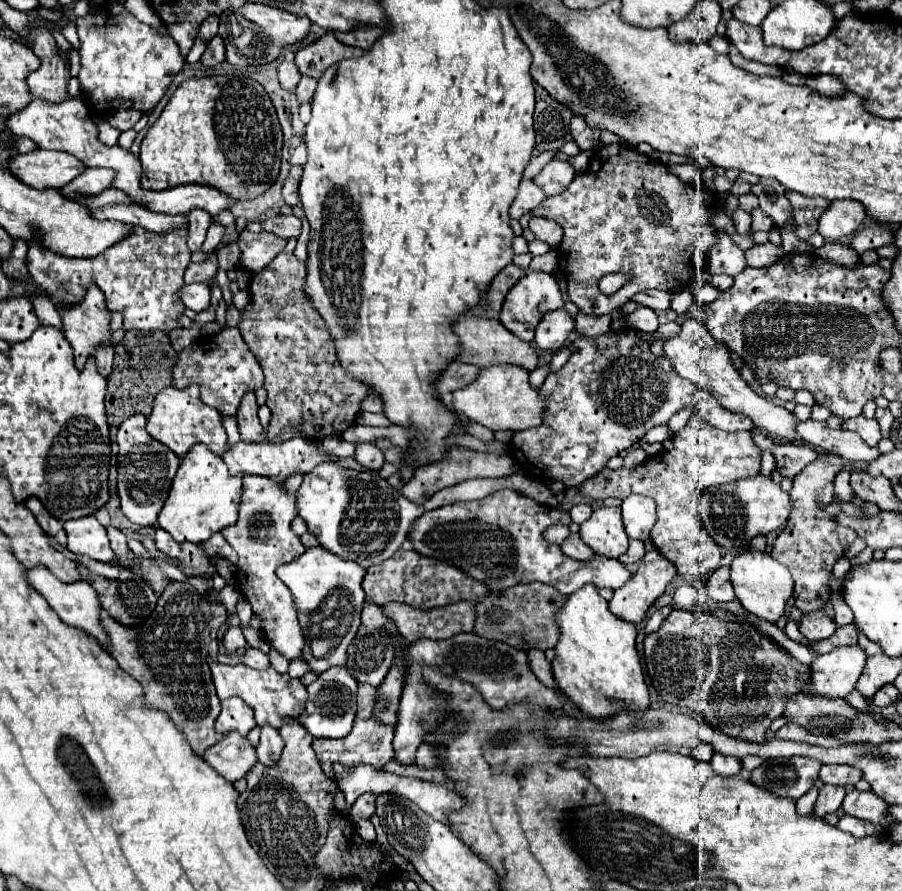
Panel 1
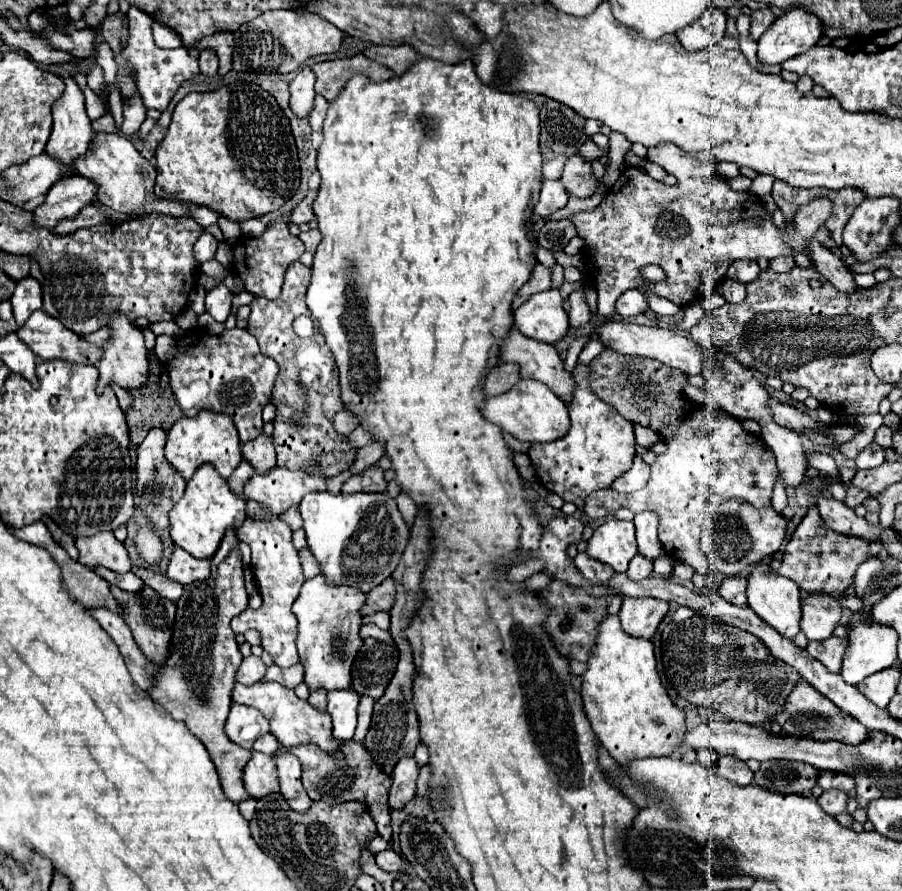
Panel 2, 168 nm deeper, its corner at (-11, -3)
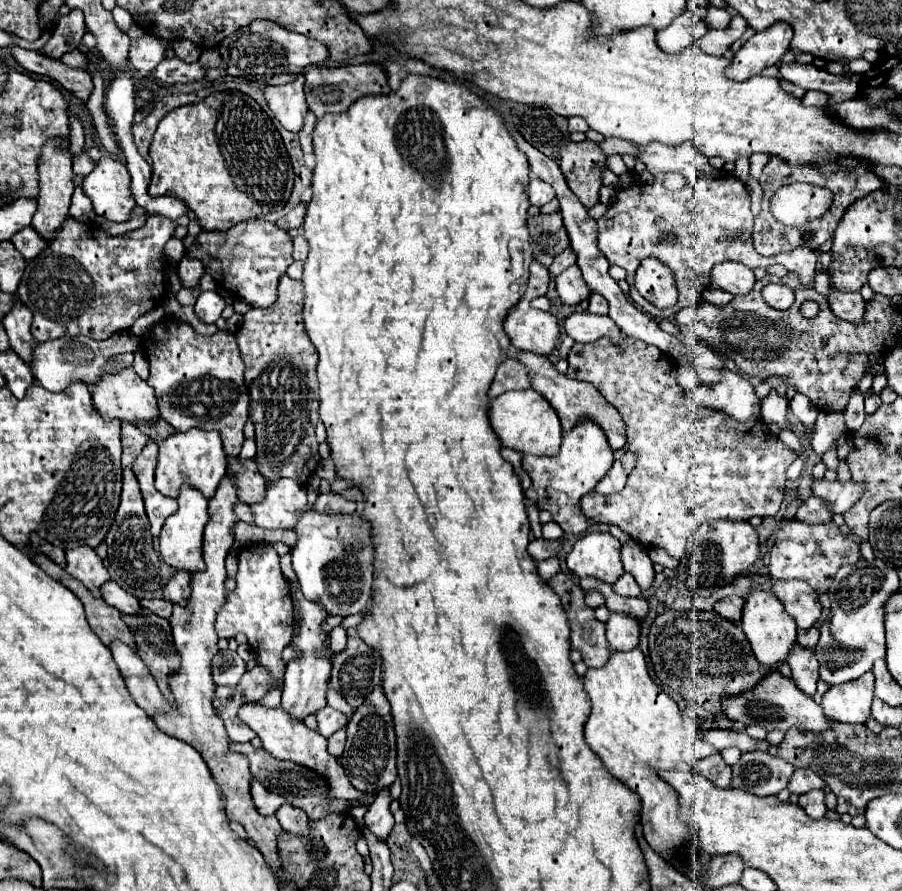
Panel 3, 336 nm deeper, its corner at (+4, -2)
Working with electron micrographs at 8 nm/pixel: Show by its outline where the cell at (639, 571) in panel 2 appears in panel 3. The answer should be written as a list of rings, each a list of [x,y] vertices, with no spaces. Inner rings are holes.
[[[624,571],[618,581],[612,585],[612,589],[624,597],[638,597],[640,595],[640,587],[636,583],[636,579],[632,579],[632,575],[628,571]]]

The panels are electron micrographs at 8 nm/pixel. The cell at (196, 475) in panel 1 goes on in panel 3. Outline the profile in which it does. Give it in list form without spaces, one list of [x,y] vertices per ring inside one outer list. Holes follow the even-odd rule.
[[[182,485],[180,487],[180,495],[178,495],[178,511],[172,513],[158,537],[160,543],[160,555],[162,559],[174,567],[174,569],[188,569],[190,573],[194,571],[202,571],[204,569],[204,561],[202,561],[202,531],[204,525],[210,521],[208,515],[208,499],[192,485]]]

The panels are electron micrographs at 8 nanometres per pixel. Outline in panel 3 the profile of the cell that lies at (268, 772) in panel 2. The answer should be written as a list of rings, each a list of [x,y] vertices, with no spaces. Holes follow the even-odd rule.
[[[252,777],[252,781],[250,781],[250,793],[252,793],[252,799],[254,799],[256,809],[262,815],[274,815],[276,809],[284,803],[284,799],[280,795],[270,793],[256,777]]]

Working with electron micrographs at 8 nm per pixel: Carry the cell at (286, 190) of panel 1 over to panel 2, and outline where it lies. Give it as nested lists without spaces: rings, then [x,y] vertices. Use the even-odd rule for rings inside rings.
[[[309,192],[307,196],[305,196],[305,200],[291,212],[291,222],[293,224],[297,224],[297,226],[301,226],[301,224],[309,224],[313,218],[315,218],[315,214],[313,214],[313,200],[315,200],[315,192]]]

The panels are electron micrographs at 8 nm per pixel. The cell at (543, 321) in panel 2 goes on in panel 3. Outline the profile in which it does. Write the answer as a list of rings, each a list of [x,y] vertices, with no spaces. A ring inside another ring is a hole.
[[[514,307],[504,319],[504,331],[520,351],[550,355],[558,343],[558,319],[552,313],[528,307]]]

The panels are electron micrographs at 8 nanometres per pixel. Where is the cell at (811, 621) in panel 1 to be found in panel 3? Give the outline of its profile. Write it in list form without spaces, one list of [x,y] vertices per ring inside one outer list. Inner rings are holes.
[[[772,581],[774,595],[782,601],[788,615],[796,619],[798,629],[810,629],[822,613],[818,593],[804,581]]]

